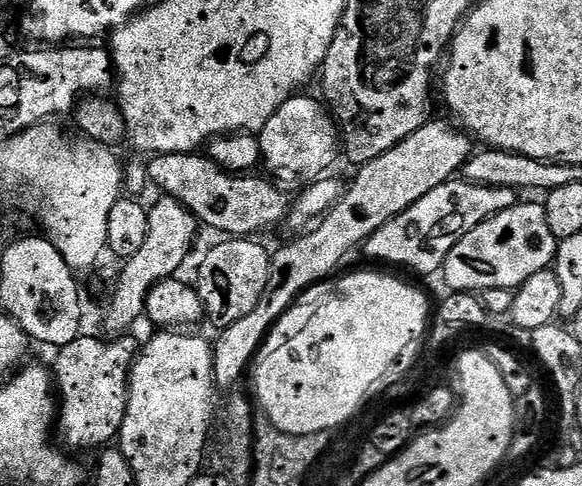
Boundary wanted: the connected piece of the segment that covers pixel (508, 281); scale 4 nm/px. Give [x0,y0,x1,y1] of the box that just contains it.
[440,201,559,293]

